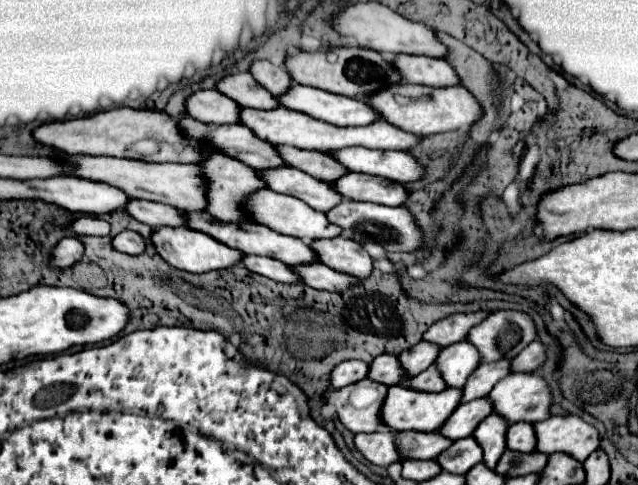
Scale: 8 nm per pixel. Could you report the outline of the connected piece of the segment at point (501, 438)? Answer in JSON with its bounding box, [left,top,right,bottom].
[473,413,507,469]

